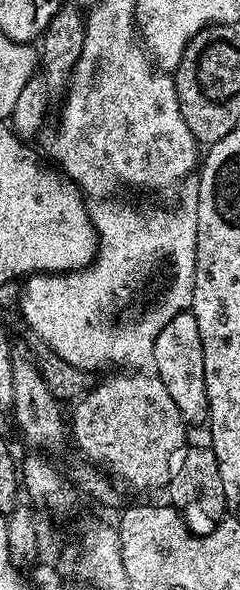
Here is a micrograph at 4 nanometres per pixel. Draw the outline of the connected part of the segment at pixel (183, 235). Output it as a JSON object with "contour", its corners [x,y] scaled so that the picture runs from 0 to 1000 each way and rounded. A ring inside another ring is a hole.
{"contour":[[[783,312],[763,317],[767,322],[767,337],[750,342],[750,351],[738,356],[667,356],[654,363],[596,363],[583,356],[563,356],[550,349],[529,349],[517,342],[467,342],[483,339],[400,339],[379,344],[375,361],[383,364],[383,380],[400,388],[408,398],[408,429],[400,434],[400,442],[383,446],[375,451],[354,451],[346,458],[308,458],[275,464],[142,464],[129,466],[96,480],[100,493],[83,498],[83,525],[100,531],[100,539],[121,546],[133,554],[125,554],[129,564],[154,566],[175,573],[208,586],[208,590],[242,600],[258,607],[258,610],[275,610],[275,614],[300,617],[313,622],[325,622],[342,627],[363,627],[379,631],[413,631],[408,627],[425,624],[450,624],[458,620],[500,620],[483,624],[513,624],[533,631],[617,631],[629,629],[642,622],[642,576],[658,569],[658,563],[675,563],[675,556],[692,553],[717,541],[729,532],[746,532],[754,529],[779,527],[788,520],[800,517],[800,497],[808,495],[808,441],[817,439],[817,317],[813,314]]]}

